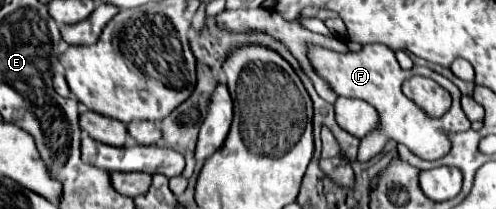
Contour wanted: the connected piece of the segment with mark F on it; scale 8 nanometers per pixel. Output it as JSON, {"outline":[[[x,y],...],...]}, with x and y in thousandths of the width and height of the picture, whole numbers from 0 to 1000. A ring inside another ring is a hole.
{"outline":[[[738,211],[722,249],[698,249],[698,258],[681,258],[681,249],[633,220],[629,230],[629,306],[633,306],[637,344],[665,392],[665,411],[673,421],[673,440],[681,459],[726,469],[726,478],[750,498],[766,555],[766,612],[762,612],[766,632],[742,632],[734,660],[726,660],[726,699],[722,699],[722,766],[726,775],[742,775],[754,746],[762,746],[782,679],[815,689],[839,746],[859,756],[859,766],[879,766],[879,756],[891,756],[907,727],[911,632],[948,622],[948,574],[935,555],[935,536],[927,517],[927,431],[903,373],[871,344],[867,325],[835,316],[831,335],[810,335],[798,268],[794,268],[794,239],[774,230],[774,211]],[[831,364],[871,373],[891,421],[899,421],[907,440],[911,517],[903,526],[903,545],[895,545],[891,565],[863,565],[835,488],[827,488],[810,450],[810,431],[806,431],[810,392],[831,373]]]}

